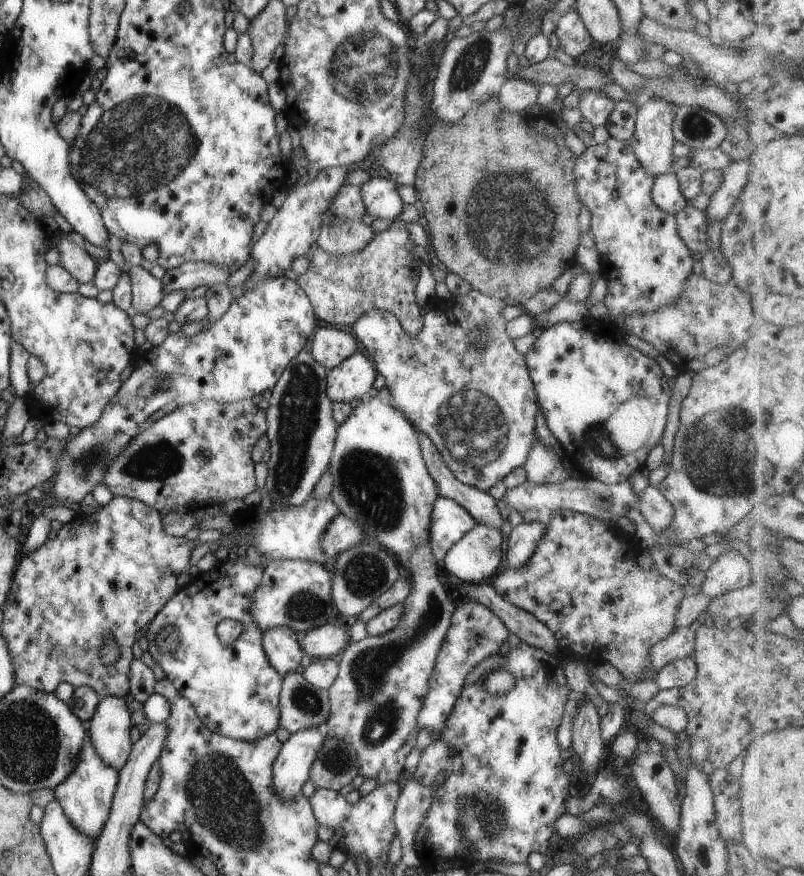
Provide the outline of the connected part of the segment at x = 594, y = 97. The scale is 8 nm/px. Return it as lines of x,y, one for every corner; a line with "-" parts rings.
589,89
579,91
578,109
582,118
594,128
596,126
605,126
607,116
613,110
615,102
607,97
598,89

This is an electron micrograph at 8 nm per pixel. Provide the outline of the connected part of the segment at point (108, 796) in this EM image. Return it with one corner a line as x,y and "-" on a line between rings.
86,735
82,740
77,764
65,778
52,788
54,799
61,806
66,819
79,831
90,839
95,840
105,824
110,811
112,796
118,781
118,772
104,763
94,751
90,738

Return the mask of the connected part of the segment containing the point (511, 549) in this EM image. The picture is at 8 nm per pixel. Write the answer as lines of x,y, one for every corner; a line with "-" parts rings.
539,521
523,522
512,527
505,553
507,568
521,566
532,555
545,531
546,526

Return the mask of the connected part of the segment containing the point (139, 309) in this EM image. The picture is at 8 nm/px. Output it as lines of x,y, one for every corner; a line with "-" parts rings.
129,265
127,274
130,276
132,288
131,313
145,315
153,307
159,305
163,297
161,281
155,279
141,265

